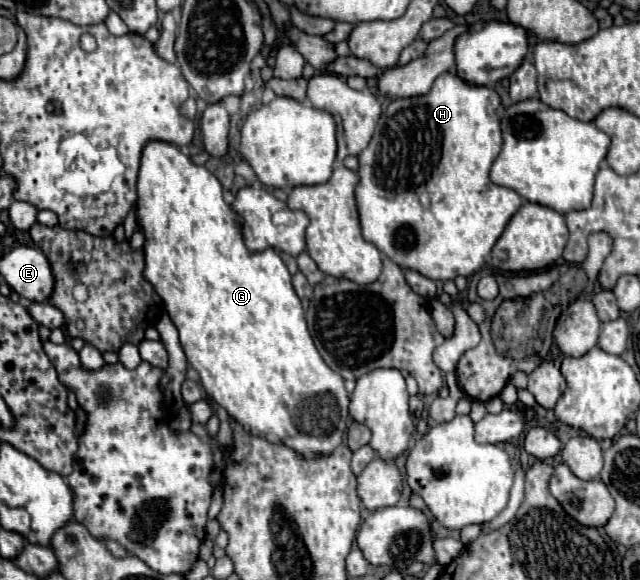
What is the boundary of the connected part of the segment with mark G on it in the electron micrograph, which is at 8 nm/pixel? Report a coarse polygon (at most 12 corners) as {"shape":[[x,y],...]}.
{"shape":[[149,142],[145,272],[207,396],[329,456],[349,394],[275,250]]}

